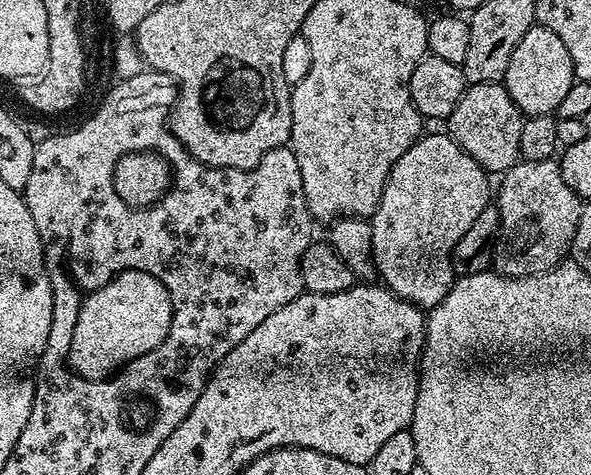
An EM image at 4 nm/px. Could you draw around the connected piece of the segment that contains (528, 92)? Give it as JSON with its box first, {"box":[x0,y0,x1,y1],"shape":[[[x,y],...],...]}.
{"box":[504,24,575,116],"shape":[[[536,24],[528,28],[520,44],[516,44],[516,52],[512,52],[512,60],[508,60],[504,85],[508,96],[512,96],[523,115],[537,116],[553,115],[560,100],[564,100],[564,96],[568,96],[568,92],[574,87],[575,81],[572,56],[568,56],[568,48],[564,48],[560,36]]]}

